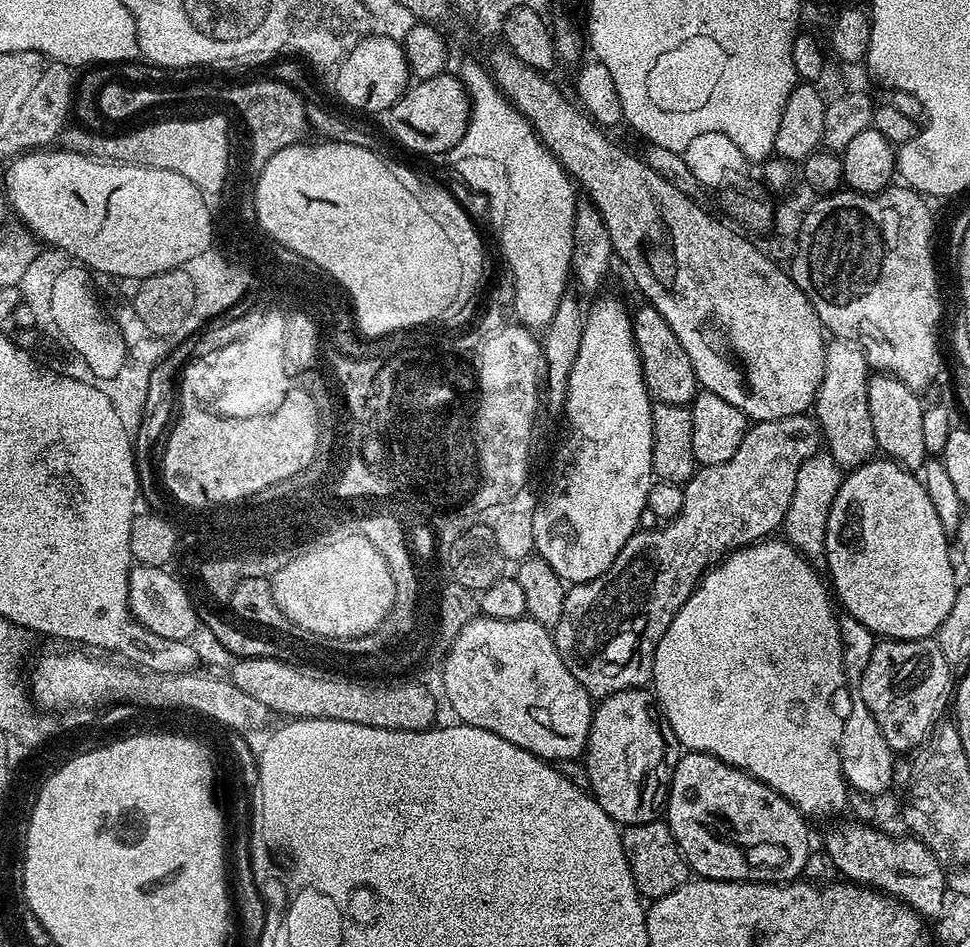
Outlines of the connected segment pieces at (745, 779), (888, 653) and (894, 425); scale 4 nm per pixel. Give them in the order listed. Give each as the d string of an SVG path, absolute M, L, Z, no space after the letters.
M685 751L676 763L672 784L668 788L666 823L689 869L705 880L755 881L757 878L783 877L785 881L792 882L803 873L810 851L809 821L804 813L782 798L782 794L761 780L755 780L749 772L705 752Z
M887 638L876 642L872 653L863 661L865 673L858 685L858 698L869 707L874 720L881 727L881 732L893 753L908 754L911 748L919 749L932 734L938 721L944 715L944 707L949 707L954 696L953 665L946 662L942 650L935 639L927 640L889 640Z
M872 374L868 378L868 409L877 449L906 469L923 469L928 452L922 434L924 405L918 393L897 376Z

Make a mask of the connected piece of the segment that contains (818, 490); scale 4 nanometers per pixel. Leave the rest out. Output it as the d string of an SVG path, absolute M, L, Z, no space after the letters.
M818 450L800 464L798 478L794 482L794 498L790 498L790 510L786 510L782 532L788 543L807 556L809 561L816 562L823 557L826 518L830 518L830 506L838 494L841 479L842 469L827 451Z

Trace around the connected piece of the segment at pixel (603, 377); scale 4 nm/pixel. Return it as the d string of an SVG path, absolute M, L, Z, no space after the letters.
M597 295L591 301L592 309L587 309L582 326L582 342L578 342L578 358L574 358L574 366L570 366L568 385L564 395L562 415L564 415L564 424L568 427L568 433L565 434L564 441L561 442L560 449L556 452L556 461L552 464L552 477L549 478L548 489L545 490L544 497L540 500L540 508L531 509L530 512L534 522L535 555L541 556L550 566L550 570L554 570L554 574L558 574L561 580L569 585L585 584L598 578L598 574L606 574L606 570L610 570L622 546L626 546L628 539L640 528L639 518L642 510L648 507L647 495L650 494L654 481L652 475L652 406L654 401L648 394L648 387L642 374L642 362L634 342L630 308L627 308L618 297L604 295Z

